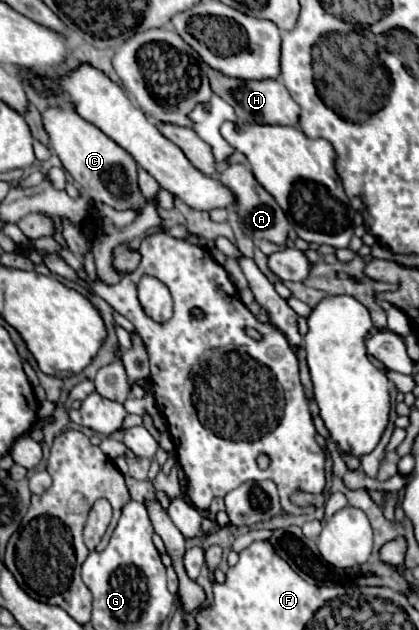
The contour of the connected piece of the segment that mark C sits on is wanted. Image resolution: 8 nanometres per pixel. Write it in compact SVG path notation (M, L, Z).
M74 106L48 108L46 112L42 112L42 118L44 118L44 128L50 136L50 148L54 148L54 152L62 160L64 170L70 172L76 184L92 200L104 202L114 210L142 212L146 208L148 200L140 192L140 186L138 186L136 160L122 146L118 146L112 138L108 138L94 124L80 118L74 112Z

